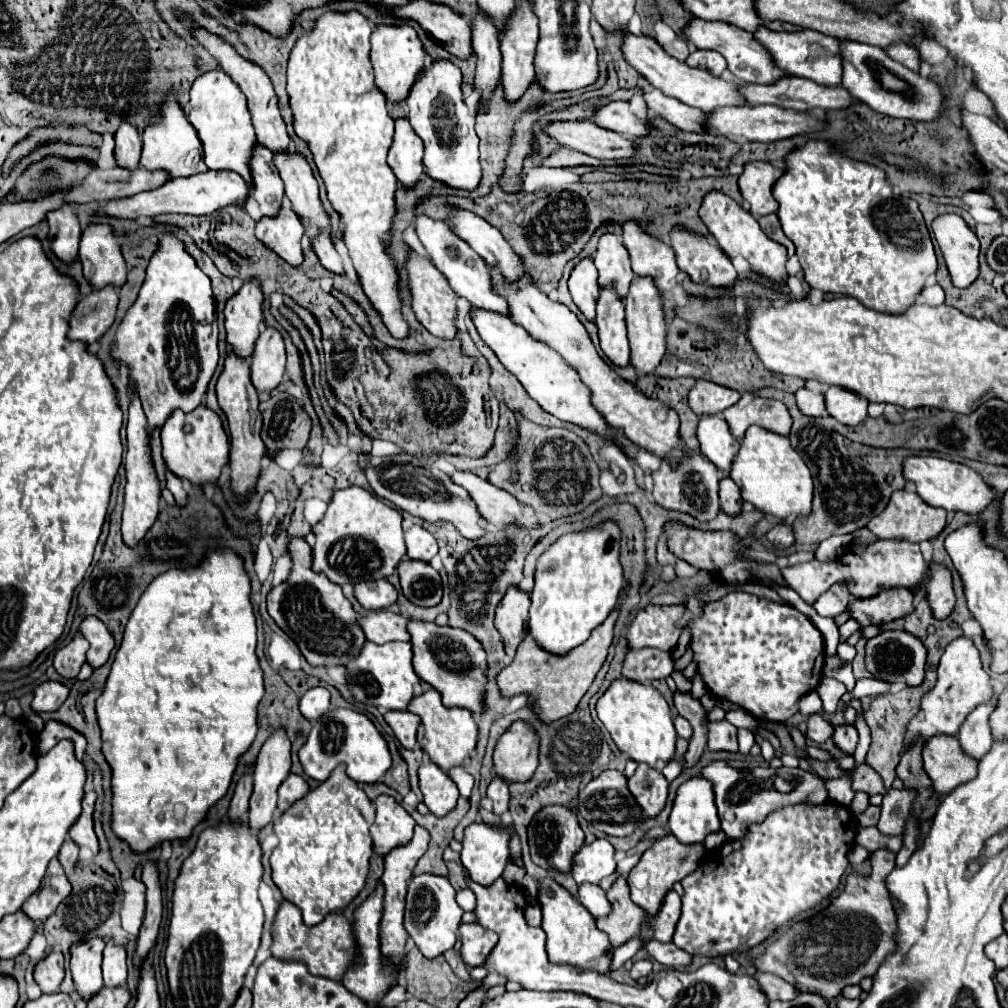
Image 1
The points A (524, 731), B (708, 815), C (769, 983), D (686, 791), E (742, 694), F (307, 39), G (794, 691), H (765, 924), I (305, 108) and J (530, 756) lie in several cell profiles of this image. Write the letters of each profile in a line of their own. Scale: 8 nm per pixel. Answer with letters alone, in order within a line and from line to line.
A J
B D
C
E G
F I
H

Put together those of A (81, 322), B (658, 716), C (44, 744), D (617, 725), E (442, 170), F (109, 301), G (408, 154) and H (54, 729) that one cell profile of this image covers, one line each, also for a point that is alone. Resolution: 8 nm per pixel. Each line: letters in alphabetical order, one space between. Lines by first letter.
A F
B D
C H
E
G

